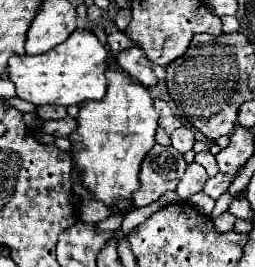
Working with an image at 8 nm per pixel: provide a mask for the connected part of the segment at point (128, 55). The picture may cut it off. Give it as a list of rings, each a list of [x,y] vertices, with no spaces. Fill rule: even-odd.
[[[136,46],[118,52],[116,62],[118,62],[128,74],[132,74],[134,78],[138,78],[146,88],[150,88],[150,86],[154,86],[154,84],[158,82],[158,78],[154,76],[154,72],[152,72],[152,68],[150,68],[150,64],[148,64],[144,52],[142,52],[140,48],[136,48]]]

